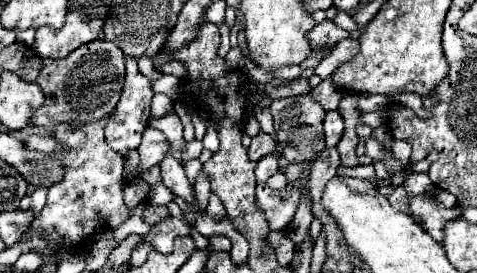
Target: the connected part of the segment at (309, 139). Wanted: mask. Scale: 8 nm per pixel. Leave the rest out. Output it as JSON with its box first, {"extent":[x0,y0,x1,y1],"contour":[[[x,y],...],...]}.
{"extent":[271,95,325,161],"contour":[[[301,95],[283,99],[283,101],[273,101],[271,103],[271,115],[275,119],[275,133],[283,145],[283,157],[287,161],[313,161],[319,151],[325,149],[325,135],[323,135],[323,117],[325,111],[319,103],[311,99],[311,95]]]}

